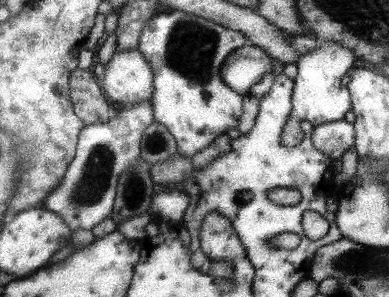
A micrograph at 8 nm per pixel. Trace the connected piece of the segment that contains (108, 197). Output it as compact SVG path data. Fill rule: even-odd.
M147 102L128 105L115 113L107 123L86 125L81 131L76 147L76 157L69 163L68 171L56 190L51 191L39 206L55 212L64 219L72 232L92 231L97 224L113 214L116 191L119 189L121 174L135 168L141 160L141 145L145 130L152 125L153 104Z

